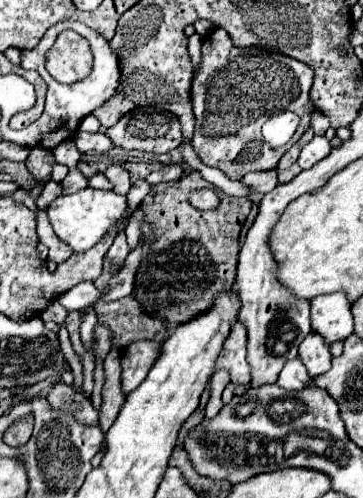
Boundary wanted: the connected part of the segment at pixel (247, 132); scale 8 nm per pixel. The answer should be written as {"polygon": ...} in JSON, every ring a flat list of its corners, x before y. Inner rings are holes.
{"polygon":[[220,27,212,29,212,33,202,41,202,61,198,65,198,69,194,71,194,79,192,79,192,107,194,107,194,115,196,115,196,131,194,131,194,151,196,155,210,167,220,169,222,173,226,173,230,179,242,179,246,173,250,171,270,171,276,169,280,157,288,151,288,147,292,143,296,143,300,139,300,135,306,131,306,127,310,125,310,113,314,111,308,91,312,87,312,69,292,57,286,57,282,53,276,51,264,51,258,47,252,49,238,49,234,47,234,43,230,41,228,33],[278,111,294,111,298,117,302,117,302,127,294,133,292,141,288,145,282,145,278,149,272,149,260,133,262,123,272,117]]}

